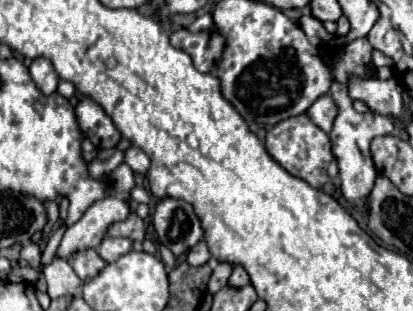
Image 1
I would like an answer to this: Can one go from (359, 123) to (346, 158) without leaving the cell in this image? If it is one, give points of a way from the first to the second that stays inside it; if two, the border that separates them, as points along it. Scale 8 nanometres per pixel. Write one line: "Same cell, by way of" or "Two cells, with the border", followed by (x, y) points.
Same cell, by way of (347, 154)

